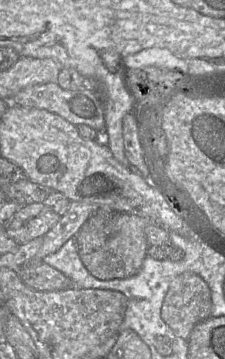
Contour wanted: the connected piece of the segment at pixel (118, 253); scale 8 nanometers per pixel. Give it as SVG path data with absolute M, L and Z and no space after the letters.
M115 213L110 220L110 236L99 249L90 253L79 253L86 269L99 280L125 279L136 275L147 256L149 245L145 228L150 220L134 214Z

